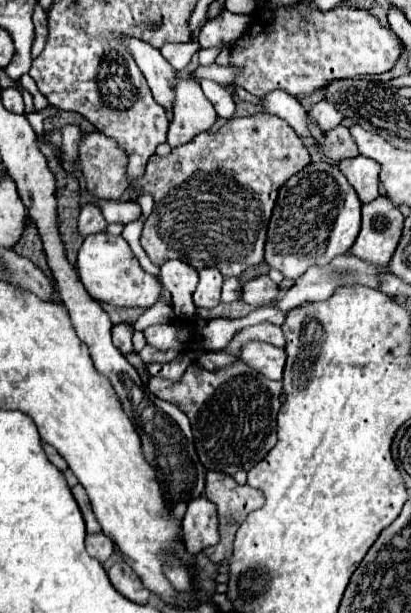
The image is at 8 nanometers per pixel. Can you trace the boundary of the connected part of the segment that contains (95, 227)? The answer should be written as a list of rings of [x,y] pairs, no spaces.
[[[87,203],[83,209],[81,209],[81,215],[79,215],[79,231],[83,237],[87,237],[89,233],[101,233],[105,231],[107,227],[107,221],[103,219],[99,207]]]

